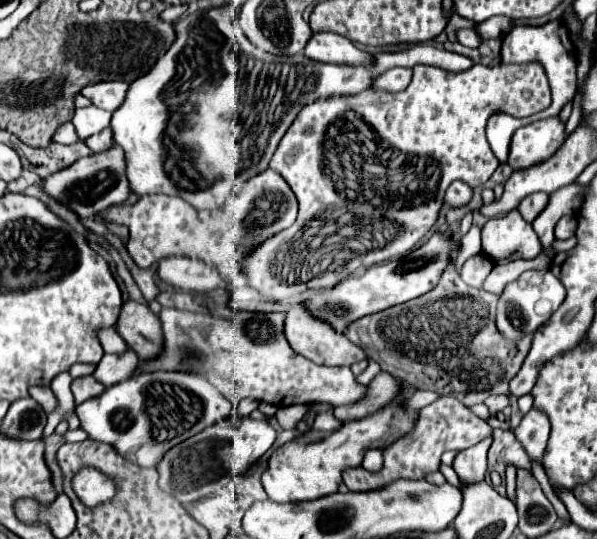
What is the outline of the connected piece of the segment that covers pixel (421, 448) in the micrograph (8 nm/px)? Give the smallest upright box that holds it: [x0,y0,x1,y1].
[342,396,492,492]

